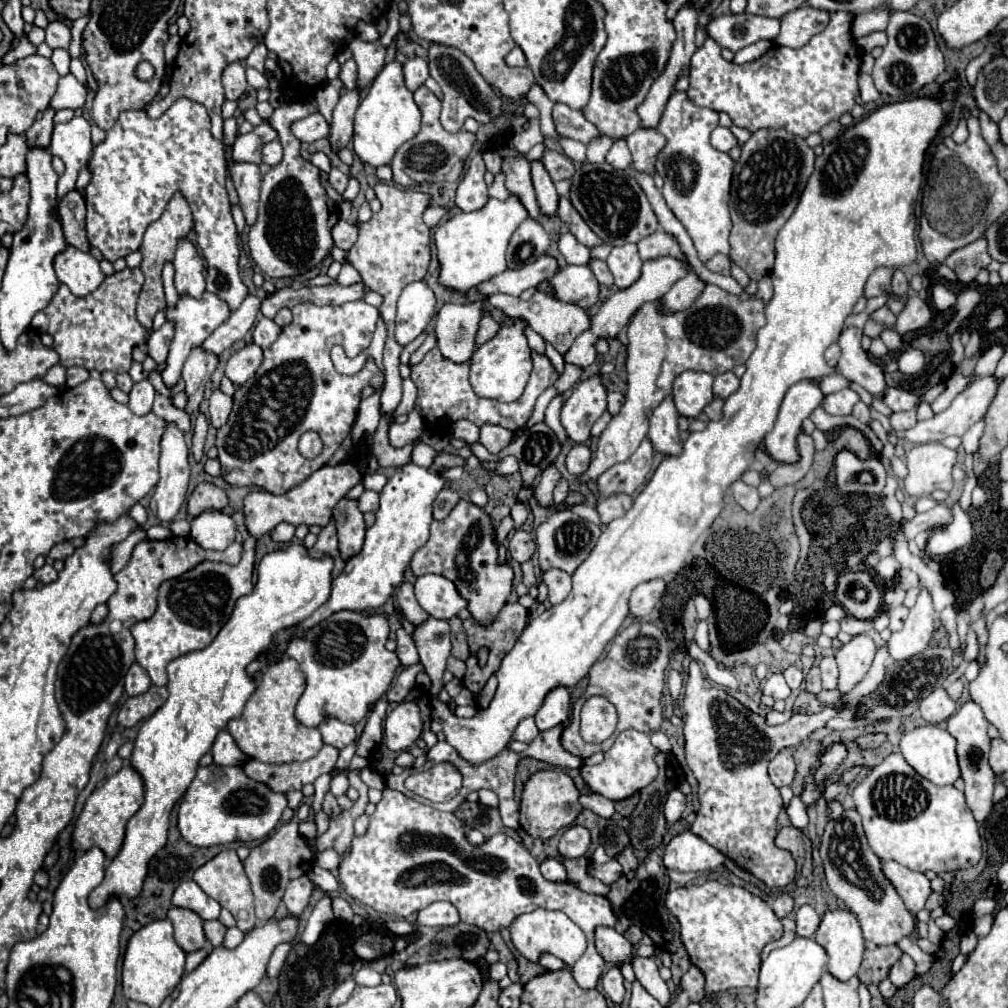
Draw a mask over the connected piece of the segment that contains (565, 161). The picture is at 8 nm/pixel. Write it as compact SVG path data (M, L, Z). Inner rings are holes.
M545 151L543 157L541 157L541 163L543 163L543 167L547 169L547 173L553 181L571 179L573 173L575 173L573 161L567 155L561 155L557 151Z

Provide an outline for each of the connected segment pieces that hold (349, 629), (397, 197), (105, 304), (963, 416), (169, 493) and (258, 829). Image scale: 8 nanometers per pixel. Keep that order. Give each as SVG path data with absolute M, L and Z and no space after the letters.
M357 611L333 613L329 619L321 621L317 627L307 629L305 637L293 637L287 645L287 655L301 665L301 671L305 673L305 679L307 679L305 693L301 695L295 707L297 721L303 723L305 727L317 727L327 717L337 717L339 721L345 721L351 725L363 721L369 713L369 707L375 705L383 697L383 693L389 689L395 677L395 671L401 665L397 661L397 655L385 649L387 637L389 637L389 623L383 615L365 617Z
M379 181L375 187L375 195L381 201L381 211L373 213L367 223L357 223L359 237L357 243L347 251L345 261L353 265L365 285L371 291L377 291L385 297L383 305L379 307L381 317L387 325L387 343L383 351L383 367L385 367L385 385L381 389L381 413L387 415L395 411L401 401L401 375L399 375L399 355L401 345L395 341L395 303L405 285L411 281L421 281L427 273L431 261L431 233L429 227L423 223L423 211L429 205L429 195L419 191L403 191L397 185Z
M129 267L121 273L105 277L99 289L89 293L87 297L75 297L67 285L59 285L59 291L55 293L53 301L41 313L37 313L37 317L33 317L31 327L37 333L49 333L55 339L53 349L59 353L63 367L81 365L89 371L97 369L99 373L127 373L133 363L133 347L143 345L151 335L151 331L141 327L135 317L135 305L141 287L141 269Z
M983 377L983 379L975 381L969 389L965 389L963 393L959 393L947 411L943 411L943 413L939 413L939 415L935 415L935 417L931 417L927 421L919 421L913 429L907 429L905 433L889 431L887 435L893 435L897 439L907 439L907 441L911 441L915 445L919 445L919 443L931 443L931 441L941 441L941 439L949 437L949 435L959 435L961 437L973 423L977 423L987 413L993 397L997 393L997 387L999 387L999 381L995 381L993 377Z
M167 423L165 433L161 437L161 459L159 459L161 479L151 499L151 511L153 515L157 515L157 519L171 521L185 501L189 481L187 455L189 449L183 431L177 425Z
M209 765L201 767L189 785L179 805L177 827L181 837L197 847L225 845L233 841L249 843L267 837L281 819L287 799L283 793L273 793L267 785L245 777L241 767Z

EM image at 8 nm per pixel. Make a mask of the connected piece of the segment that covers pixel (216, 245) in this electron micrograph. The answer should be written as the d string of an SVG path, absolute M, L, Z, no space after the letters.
M179 99L173 107L169 107L159 119L149 119L145 111L123 111L117 123L107 131L105 141L93 147L89 159L91 181L85 189L87 201L87 221L85 231L87 239L93 247L103 253L103 259L115 263L117 259L125 259L129 253L137 251L143 239L143 233L149 223L157 221L173 197L173 193L181 191L193 211L197 245L207 259L207 291L225 301L235 313L243 299L249 295L249 289L243 285L237 269L239 247L237 247L237 229L229 209L229 197L225 189L225 149L219 139L211 135L209 115L203 105L193 103L189 99Z

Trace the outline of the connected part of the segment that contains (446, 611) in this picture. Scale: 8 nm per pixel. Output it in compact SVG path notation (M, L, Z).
M423 575L415 581L415 597L429 617L449 621L455 617L467 601L457 593L453 581L443 575Z

